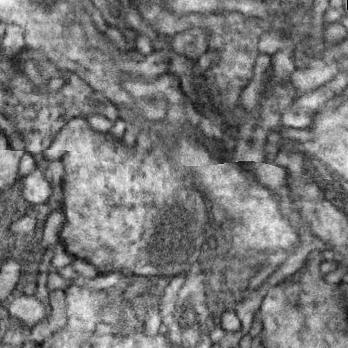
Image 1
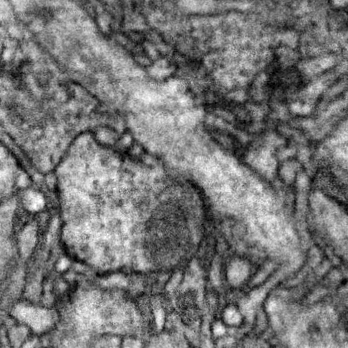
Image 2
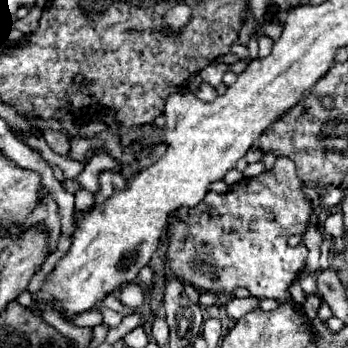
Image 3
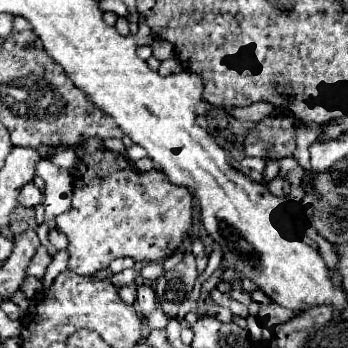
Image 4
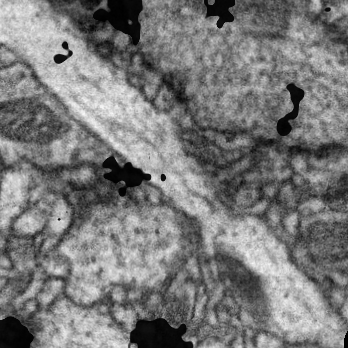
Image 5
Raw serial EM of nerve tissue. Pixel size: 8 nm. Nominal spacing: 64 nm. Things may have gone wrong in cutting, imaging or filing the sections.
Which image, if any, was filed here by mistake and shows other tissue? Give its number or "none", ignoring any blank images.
none

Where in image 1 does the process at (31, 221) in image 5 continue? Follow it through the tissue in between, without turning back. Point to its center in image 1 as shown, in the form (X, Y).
(37, 191)

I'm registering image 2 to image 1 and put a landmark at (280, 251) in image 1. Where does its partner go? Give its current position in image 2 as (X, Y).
(279, 249)

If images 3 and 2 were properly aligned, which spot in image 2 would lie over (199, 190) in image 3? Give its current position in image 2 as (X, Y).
(170, 166)

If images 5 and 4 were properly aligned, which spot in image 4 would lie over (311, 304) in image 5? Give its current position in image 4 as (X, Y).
(316, 274)

